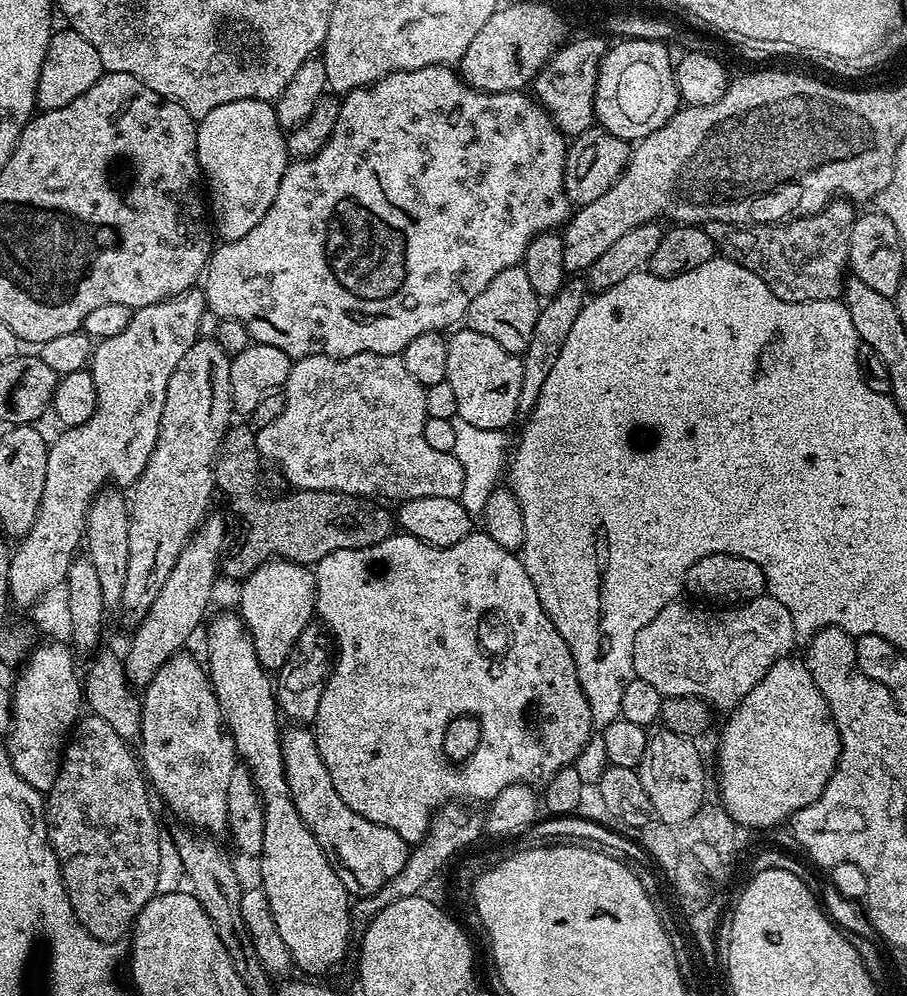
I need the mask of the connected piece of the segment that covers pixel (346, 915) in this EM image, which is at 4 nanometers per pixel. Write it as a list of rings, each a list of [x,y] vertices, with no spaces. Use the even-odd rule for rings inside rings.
[[[235,611],[220,612],[211,620],[212,617],[207,621],[208,633],[204,636],[208,647],[208,680],[218,698],[218,706],[222,706],[224,723],[236,743],[237,757],[252,776],[264,803],[259,883],[268,896],[274,922],[289,947],[293,965],[309,972],[304,973],[309,977],[320,978],[343,958],[348,948],[348,931],[354,925],[350,893],[340,881],[336,865],[302,822],[288,793],[280,749],[282,724],[276,721],[278,705],[269,669],[258,662],[254,642],[240,615]]]

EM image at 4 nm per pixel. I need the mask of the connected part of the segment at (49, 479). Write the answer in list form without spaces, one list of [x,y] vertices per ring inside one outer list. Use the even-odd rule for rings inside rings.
[[[193,286],[182,296],[174,296],[170,300],[163,300],[162,302],[151,304],[145,308],[135,309],[130,318],[130,326],[126,326],[126,330],[122,330],[122,334],[114,334],[114,338],[106,338],[95,345],[90,361],[90,371],[94,378],[96,393],[98,394],[98,402],[96,403],[94,414],[82,426],[64,428],[63,431],[61,431],[61,436],[58,437],[56,441],[53,439],[51,443],[49,443],[48,457],[46,458],[46,486],[42,490],[42,502],[38,506],[38,518],[34,520],[34,526],[32,526],[28,533],[17,543],[20,545],[18,545],[17,548],[15,545],[8,562],[8,595],[11,603],[15,605],[15,607],[17,604],[20,608],[26,608],[26,610],[31,609],[33,605],[39,602],[40,595],[42,595],[48,587],[67,581],[68,568],[72,565],[72,561],[78,552],[76,547],[78,547],[79,544],[81,547],[82,541],[84,540],[84,525],[88,518],[88,508],[92,505],[92,500],[96,496],[96,493],[107,485],[104,483],[106,483],[107,480],[113,480],[116,484],[131,486],[136,483],[137,478],[146,470],[148,459],[154,450],[156,439],[160,433],[162,406],[166,406],[166,386],[170,382],[170,374],[174,374],[174,366],[178,366],[182,354],[186,354],[186,350],[190,350],[192,343],[201,335],[200,319],[202,319],[203,316],[206,316],[204,293],[199,287]]]

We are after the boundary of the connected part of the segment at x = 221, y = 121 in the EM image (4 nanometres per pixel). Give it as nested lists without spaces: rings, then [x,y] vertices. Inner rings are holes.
[[[239,100],[214,106],[210,114],[199,117],[196,153],[206,181],[215,235],[224,242],[242,238],[274,202],[282,174],[290,163],[286,132],[280,127],[275,107],[267,100]]]

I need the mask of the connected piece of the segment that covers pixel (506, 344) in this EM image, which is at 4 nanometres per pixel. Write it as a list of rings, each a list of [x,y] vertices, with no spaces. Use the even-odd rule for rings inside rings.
[[[524,267],[507,268],[490,281],[490,286],[486,286],[486,290],[482,290],[474,302],[470,302],[466,324],[478,334],[494,338],[502,350],[522,354],[526,346],[530,346],[530,334],[534,334],[534,322],[538,322],[541,307],[541,297],[536,295],[534,286],[530,286],[530,278],[526,278]]]

